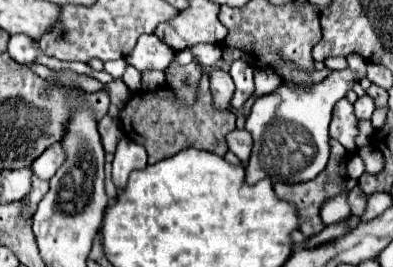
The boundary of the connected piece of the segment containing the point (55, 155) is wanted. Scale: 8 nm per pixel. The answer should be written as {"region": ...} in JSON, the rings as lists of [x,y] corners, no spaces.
{"region":[[[54,143],[52,147],[48,147],[32,165],[32,171],[40,177],[40,179],[52,179],[54,173],[58,171],[58,167],[66,161],[66,153],[62,143]]]}

